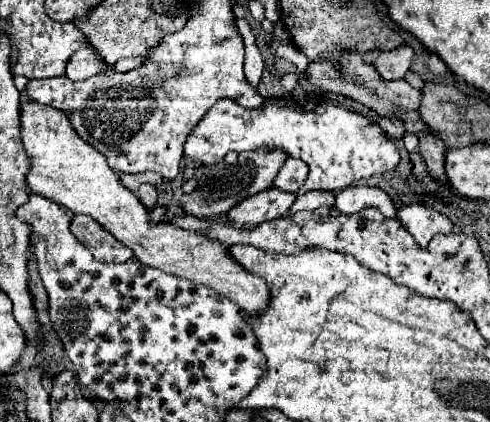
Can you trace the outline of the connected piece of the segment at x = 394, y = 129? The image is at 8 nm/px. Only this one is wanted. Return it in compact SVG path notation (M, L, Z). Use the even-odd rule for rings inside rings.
M385 115L385 117L377 117L377 123L379 127L389 135L389 137L395 137L395 139L401 139L407 131L405 131L405 123L397 117L397 115Z

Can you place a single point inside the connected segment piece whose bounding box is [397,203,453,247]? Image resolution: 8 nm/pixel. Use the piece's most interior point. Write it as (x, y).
(423, 223)

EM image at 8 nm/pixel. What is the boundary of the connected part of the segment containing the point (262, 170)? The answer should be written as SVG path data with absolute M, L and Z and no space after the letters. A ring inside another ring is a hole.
M259 147L255 151L243 151L243 153L239 153L239 159L235 165L223 167L223 171L219 169L217 173L209 175L207 179L199 175L197 177L197 189L191 195L185 195L181 205L183 205L185 213L195 215L195 217L215 217L215 215L227 213L239 201L243 201L243 199L247 199L259 191L269 189L285 161L287 161L287 153L281 151L279 147L275 147L275 149Z

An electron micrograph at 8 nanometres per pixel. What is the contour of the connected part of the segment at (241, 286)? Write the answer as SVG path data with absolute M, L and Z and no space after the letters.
M37 101L21 103L21 139L31 157L27 185L33 193L53 199L73 213L93 217L109 233L113 233L115 239L131 247L135 257L149 267L211 287L243 307L247 313L257 315L267 307L267 285L257 275L243 271L243 267L239 267L239 263L227 255L227 247L223 243L205 239L195 231L177 229L173 225L151 225L147 209L139 197L119 183L117 173L107 165L105 157L97 149L83 143L63 111Z

